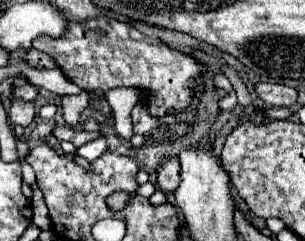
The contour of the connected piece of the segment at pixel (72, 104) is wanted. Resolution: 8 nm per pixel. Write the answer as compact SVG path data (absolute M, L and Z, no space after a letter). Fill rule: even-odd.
M82 92L82 94L74 96L74 98L64 96L64 98L62 98L62 114L64 114L66 124L76 126L76 124L80 122L80 114L84 112L84 108L86 108L88 104L90 104L90 100L88 100L88 94L86 94L86 92Z

